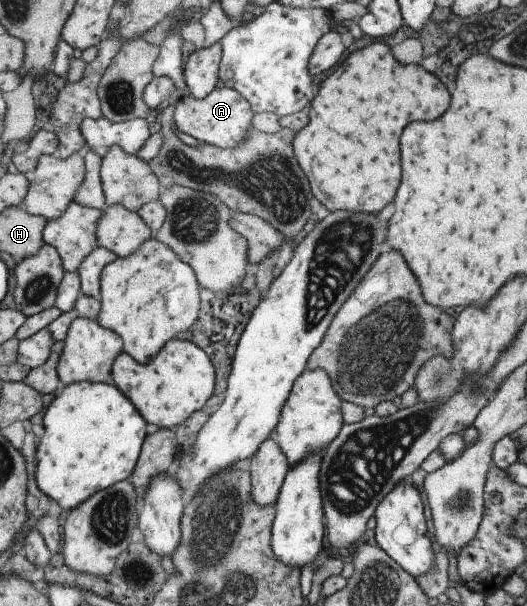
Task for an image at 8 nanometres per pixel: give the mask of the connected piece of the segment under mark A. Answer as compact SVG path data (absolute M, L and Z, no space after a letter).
M223 86L214 88L200 99L190 95L179 97L173 111L173 122L179 131L191 135L199 143L219 148L235 148L241 142L246 130L252 128L253 114L249 103L241 95Z

